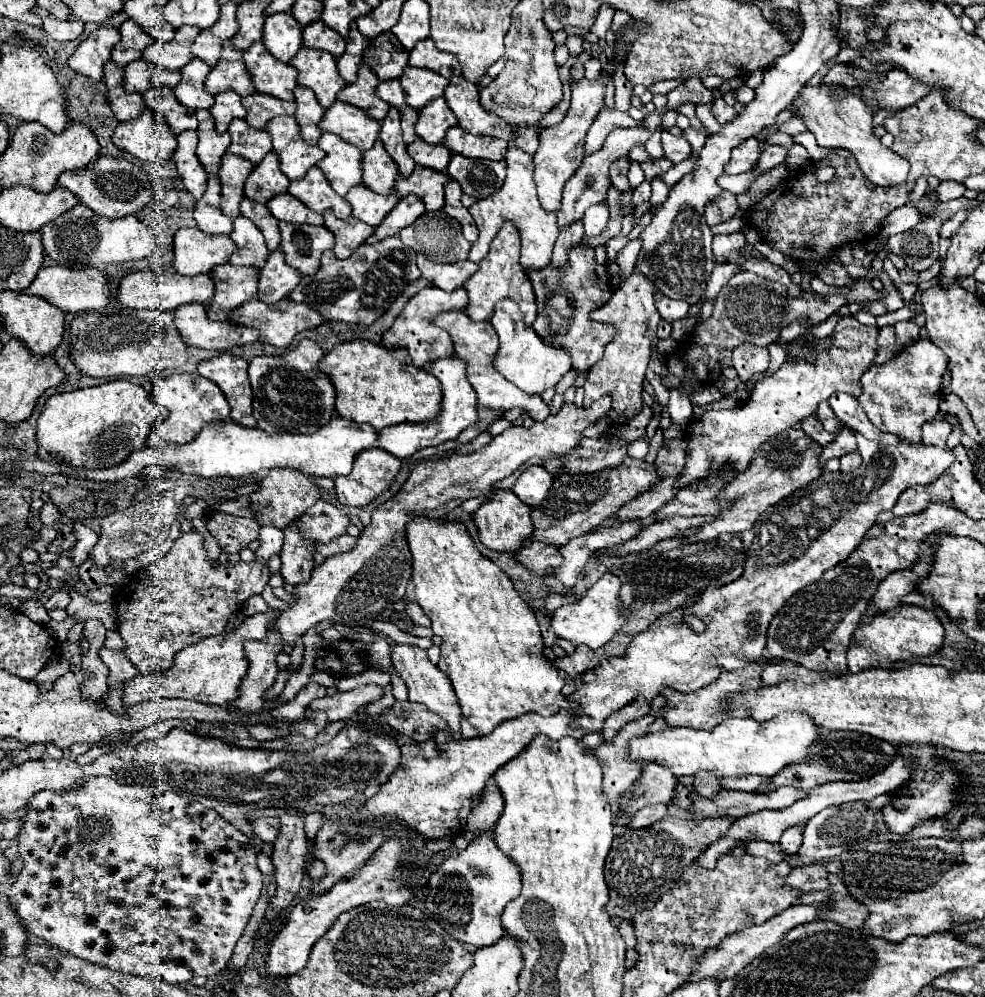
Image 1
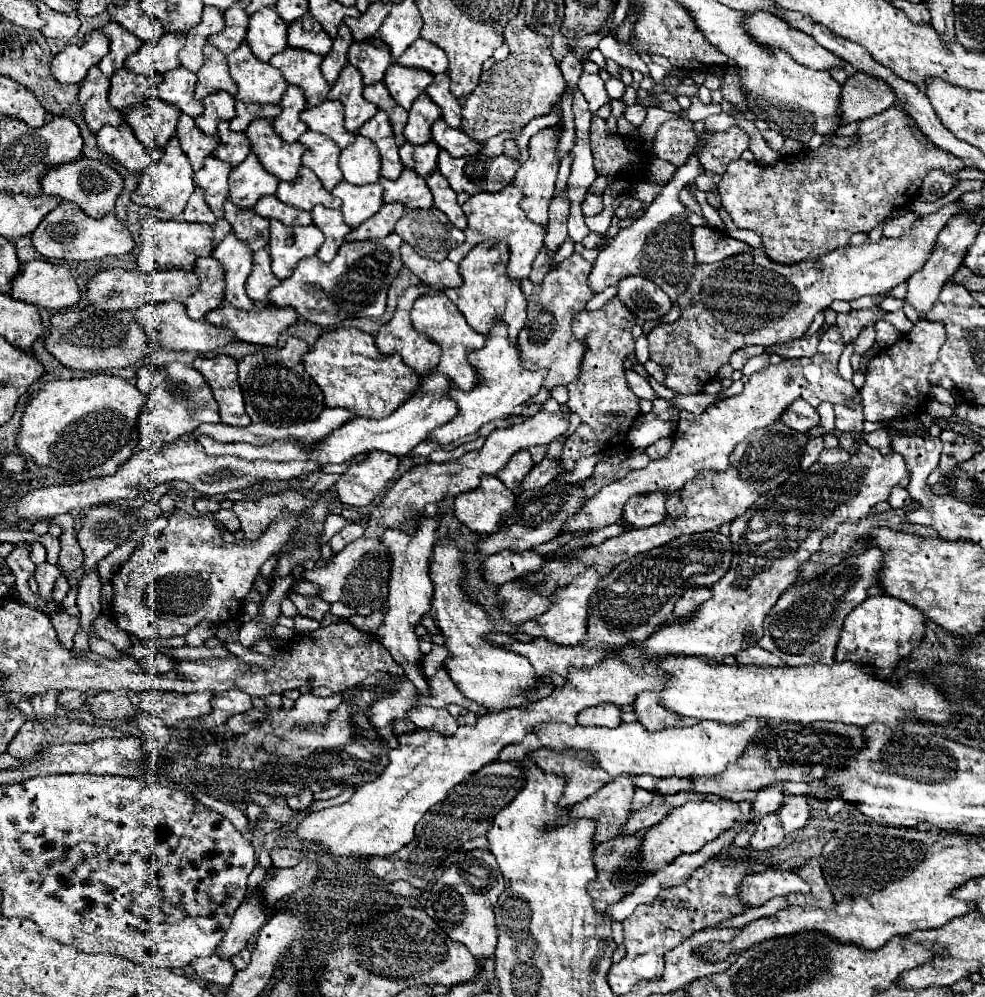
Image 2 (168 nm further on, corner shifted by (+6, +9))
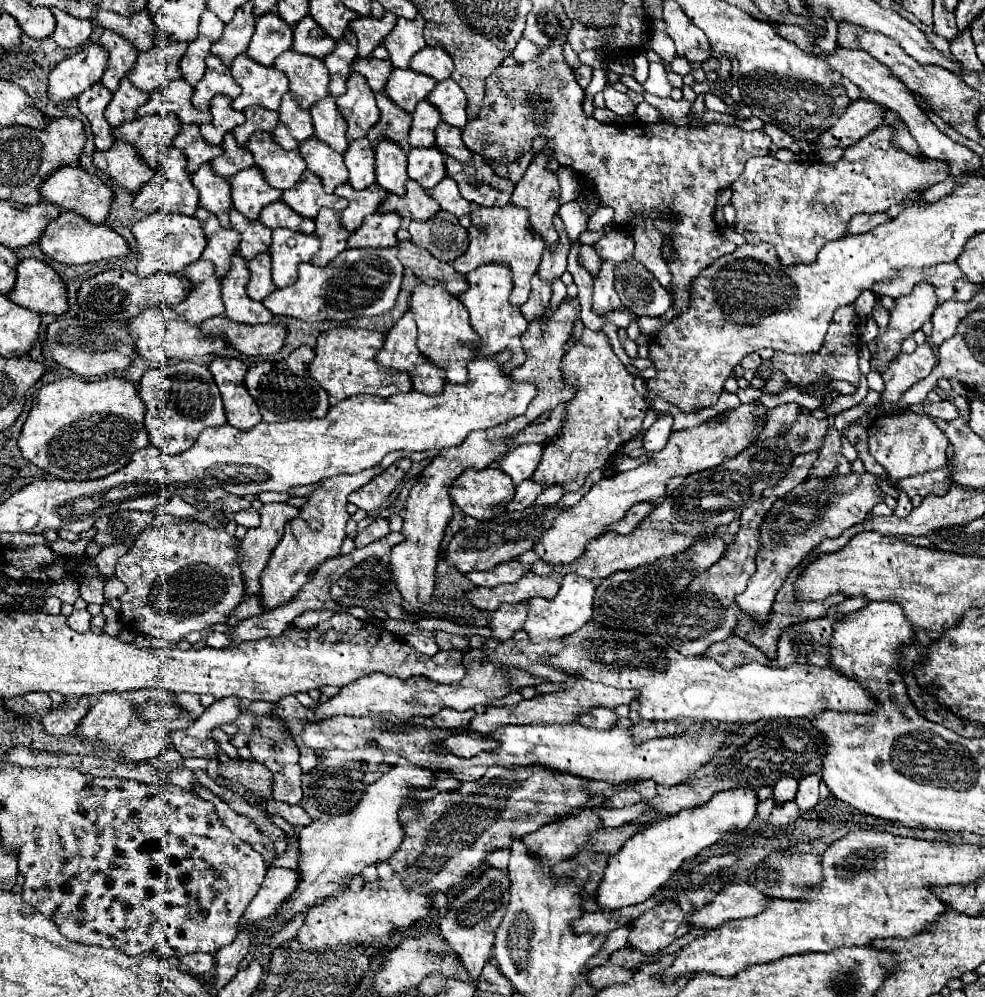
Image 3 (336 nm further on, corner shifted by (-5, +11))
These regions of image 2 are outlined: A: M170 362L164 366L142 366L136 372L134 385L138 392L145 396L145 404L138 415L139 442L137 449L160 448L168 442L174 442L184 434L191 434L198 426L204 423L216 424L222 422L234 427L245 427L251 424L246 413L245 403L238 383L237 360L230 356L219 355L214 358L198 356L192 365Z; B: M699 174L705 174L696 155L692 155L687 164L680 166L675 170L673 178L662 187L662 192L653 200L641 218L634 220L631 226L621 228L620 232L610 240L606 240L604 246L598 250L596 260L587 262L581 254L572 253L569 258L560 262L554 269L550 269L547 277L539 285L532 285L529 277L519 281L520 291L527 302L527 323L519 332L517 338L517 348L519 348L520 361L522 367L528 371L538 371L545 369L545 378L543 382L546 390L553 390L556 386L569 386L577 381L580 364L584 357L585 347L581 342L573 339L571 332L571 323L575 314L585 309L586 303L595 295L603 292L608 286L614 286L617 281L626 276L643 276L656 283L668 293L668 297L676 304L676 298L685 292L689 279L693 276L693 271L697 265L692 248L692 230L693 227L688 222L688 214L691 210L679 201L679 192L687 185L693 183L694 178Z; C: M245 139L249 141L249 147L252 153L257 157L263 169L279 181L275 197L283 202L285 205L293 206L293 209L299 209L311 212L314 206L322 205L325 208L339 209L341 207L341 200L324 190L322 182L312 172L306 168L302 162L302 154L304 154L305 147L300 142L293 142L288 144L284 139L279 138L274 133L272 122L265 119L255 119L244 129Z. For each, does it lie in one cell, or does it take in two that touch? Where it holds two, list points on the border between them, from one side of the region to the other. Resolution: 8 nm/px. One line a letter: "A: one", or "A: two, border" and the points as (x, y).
A: two, border (193, 368), (209, 386), (217, 404), (218, 415), (221, 421)
B: two, border (592, 263), (587, 273), (587, 285), (594, 295)
C: two, border (303, 165), (290, 181), (279, 181)

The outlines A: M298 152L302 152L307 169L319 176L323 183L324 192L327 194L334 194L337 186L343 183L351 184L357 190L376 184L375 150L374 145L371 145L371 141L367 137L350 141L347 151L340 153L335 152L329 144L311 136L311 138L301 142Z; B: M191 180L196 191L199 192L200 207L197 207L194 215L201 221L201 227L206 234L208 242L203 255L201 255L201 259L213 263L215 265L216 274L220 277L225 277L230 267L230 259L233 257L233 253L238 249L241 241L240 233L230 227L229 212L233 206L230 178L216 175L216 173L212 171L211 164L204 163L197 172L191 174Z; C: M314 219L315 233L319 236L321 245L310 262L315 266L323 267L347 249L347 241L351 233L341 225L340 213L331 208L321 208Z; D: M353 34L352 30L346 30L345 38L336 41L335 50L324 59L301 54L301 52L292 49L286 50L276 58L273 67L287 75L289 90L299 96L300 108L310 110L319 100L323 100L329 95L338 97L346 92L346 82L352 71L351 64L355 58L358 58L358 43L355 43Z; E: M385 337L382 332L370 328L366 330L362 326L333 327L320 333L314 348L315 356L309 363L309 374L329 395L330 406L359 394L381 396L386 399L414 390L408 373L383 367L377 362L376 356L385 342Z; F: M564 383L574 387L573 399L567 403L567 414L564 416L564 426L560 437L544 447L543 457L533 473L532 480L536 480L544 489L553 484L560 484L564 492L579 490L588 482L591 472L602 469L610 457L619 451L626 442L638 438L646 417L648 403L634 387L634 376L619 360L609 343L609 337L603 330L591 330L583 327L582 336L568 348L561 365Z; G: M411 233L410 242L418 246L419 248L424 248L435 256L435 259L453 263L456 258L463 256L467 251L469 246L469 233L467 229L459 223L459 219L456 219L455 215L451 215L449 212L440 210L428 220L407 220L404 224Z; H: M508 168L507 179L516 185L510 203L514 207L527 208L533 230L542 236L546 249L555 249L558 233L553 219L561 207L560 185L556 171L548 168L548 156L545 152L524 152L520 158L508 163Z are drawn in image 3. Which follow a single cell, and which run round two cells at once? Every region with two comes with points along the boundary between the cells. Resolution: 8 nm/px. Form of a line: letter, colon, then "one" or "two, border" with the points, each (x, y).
A: two, border (342, 153), (343, 162), (348, 171), (348, 182)
B: two, border (200, 207), (207, 209), (224, 227), (229, 227)
C: one
D: two, border (324, 59), (323, 62), (329, 74), (328, 87), (330, 94)
E: one
F: one
G: one
H: two, border (534, 153), (526, 169), (516, 185)

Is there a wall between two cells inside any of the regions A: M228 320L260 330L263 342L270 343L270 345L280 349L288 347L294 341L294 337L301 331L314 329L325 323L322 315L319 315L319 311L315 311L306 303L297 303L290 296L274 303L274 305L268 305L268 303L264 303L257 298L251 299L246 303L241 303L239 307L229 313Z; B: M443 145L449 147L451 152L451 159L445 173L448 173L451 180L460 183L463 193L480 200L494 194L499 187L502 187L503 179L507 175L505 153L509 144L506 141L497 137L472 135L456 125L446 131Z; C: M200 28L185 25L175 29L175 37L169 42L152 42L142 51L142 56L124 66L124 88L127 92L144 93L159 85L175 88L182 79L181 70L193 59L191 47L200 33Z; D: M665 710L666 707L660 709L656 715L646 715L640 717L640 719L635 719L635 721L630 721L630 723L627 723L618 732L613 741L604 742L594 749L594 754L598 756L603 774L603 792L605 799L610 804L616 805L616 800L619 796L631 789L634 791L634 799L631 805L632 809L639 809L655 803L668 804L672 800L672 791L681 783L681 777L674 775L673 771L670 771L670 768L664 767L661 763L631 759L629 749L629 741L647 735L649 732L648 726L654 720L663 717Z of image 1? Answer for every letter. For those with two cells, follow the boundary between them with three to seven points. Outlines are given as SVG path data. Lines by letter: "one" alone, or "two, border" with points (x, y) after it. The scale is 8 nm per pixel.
A: one
B: two, border (451, 154), (458, 153), (471, 157), (504, 160)
C: two, border (141, 58), (149, 60), (165, 69), (180, 70)
D: two, border (647, 762), (640, 775), (632, 788)

